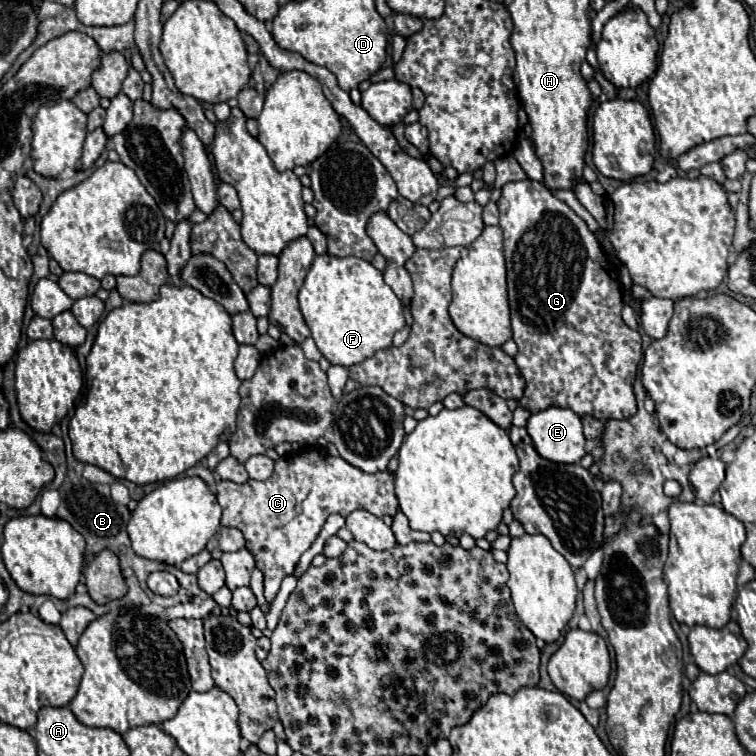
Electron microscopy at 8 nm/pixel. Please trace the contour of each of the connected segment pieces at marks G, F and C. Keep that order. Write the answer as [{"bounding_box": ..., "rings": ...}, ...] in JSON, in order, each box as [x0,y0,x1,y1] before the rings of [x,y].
[{"bounding_box":[497,178,643,422],"rings":[[[529,178],[507,182],[501,188],[497,206],[501,218],[499,226],[505,234],[513,340],[519,346],[515,362],[527,380],[527,388],[519,404],[529,408],[533,414],[549,406],[559,406],[573,410],[577,416],[591,414],[603,422],[633,416],[637,412],[633,380],[643,356],[641,336],[621,318],[621,282],[601,244],[589,232],[587,224],[541,182]]]},{"bounding_box":[299,256,405,368],"rings":[[[317,256],[299,290],[299,304],[321,354],[331,364],[341,364],[345,368],[389,348],[393,334],[405,326],[401,302],[383,282],[383,272],[357,256]]]},{"bounding_box":[217,448,397,602],"rings":[[[309,448],[299,454],[283,456],[275,462],[275,472],[271,474],[269,480],[257,482],[257,480],[247,480],[245,484],[235,484],[229,480],[219,480],[217,482],[217,500],[223,508],[221,524],[223,526],[233,526],[239,528],[247,540],[247,550],[253,552],[257,560],[257,568],[265,574],[265,600],[273,602],[273,598],[279,592],[281,580],[287,574],[293,574],[295,564],[299,562],[301,554],[313,544],[317,534],[321,532],[325,520],[329,514],[337,512],[341,516],[349,516],[357,508],[365,508],[367,512],[375,516],[393,516],[397,510],[397,496],[393,492],[395,476],[389,470],[377,472],[377,474],[365,474],[359,468],[347,464],[341,456],[333,458],[329,452],[319,450],[319,448]]]}]

